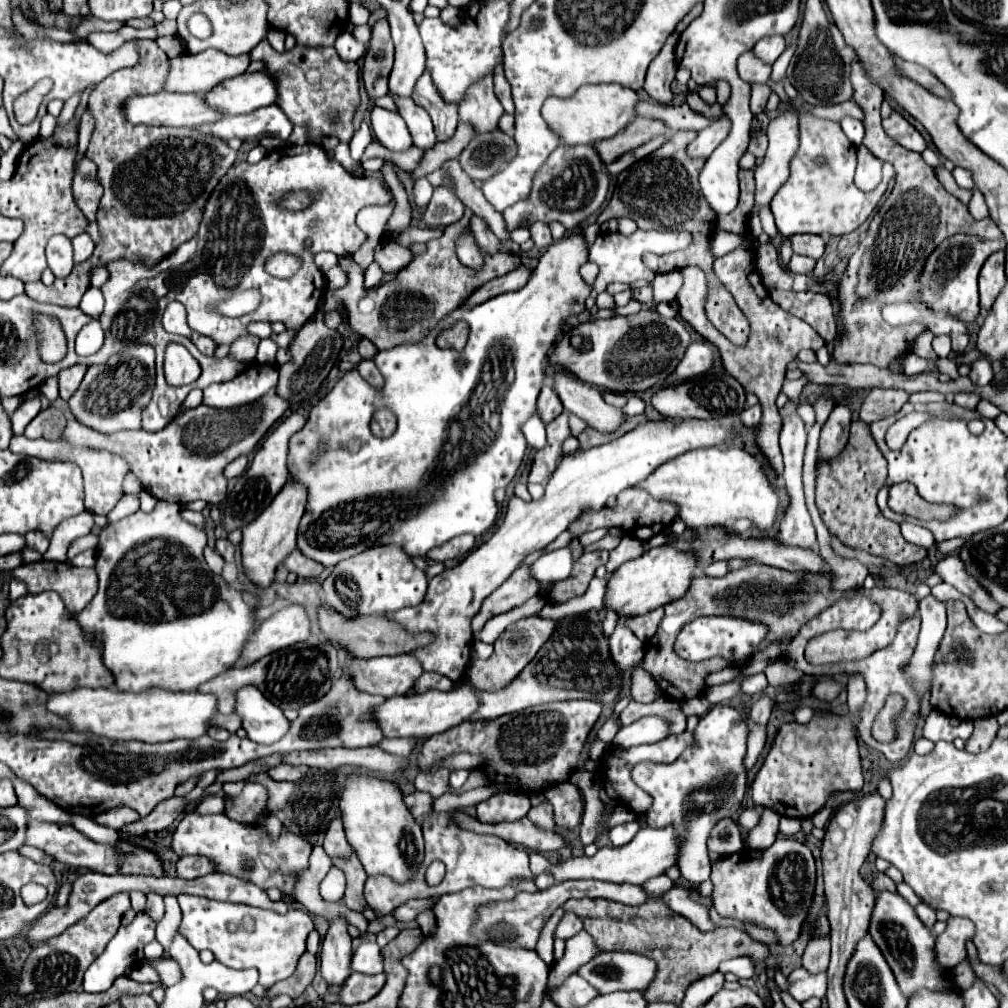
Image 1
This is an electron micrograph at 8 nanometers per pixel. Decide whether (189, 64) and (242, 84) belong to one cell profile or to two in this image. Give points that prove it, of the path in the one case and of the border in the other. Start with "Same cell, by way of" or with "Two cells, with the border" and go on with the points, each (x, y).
Two cells, with the border (202, 94), (212, 91), (213, 87), (225, 82), (225, 79), (230, 79), (246, 72)

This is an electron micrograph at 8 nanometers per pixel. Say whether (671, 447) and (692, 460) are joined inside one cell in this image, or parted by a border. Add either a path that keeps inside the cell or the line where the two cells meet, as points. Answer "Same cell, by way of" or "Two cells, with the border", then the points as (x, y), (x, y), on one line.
Two cells, with the border (656, 470), (663, 463), (676, 459), (687, 451), (716, 446)

